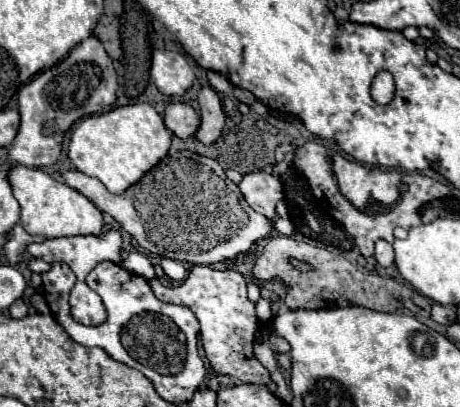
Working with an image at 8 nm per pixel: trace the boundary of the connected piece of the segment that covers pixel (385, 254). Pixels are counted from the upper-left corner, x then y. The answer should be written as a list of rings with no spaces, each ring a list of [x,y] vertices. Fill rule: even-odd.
[[[378,240],[376,242],[376,254],[374,254],[378,266],[382,268],[390,268],[394,264],[394,248],[392,244],[388,244],[386,240]]]

